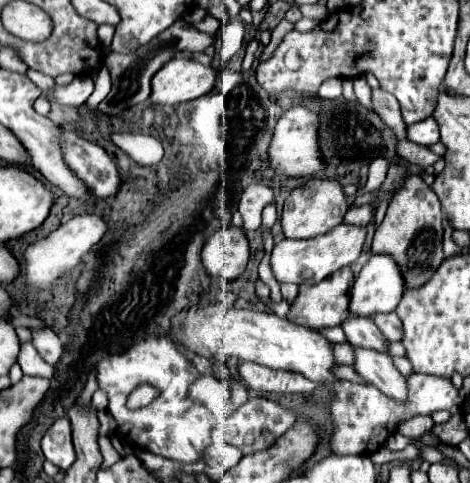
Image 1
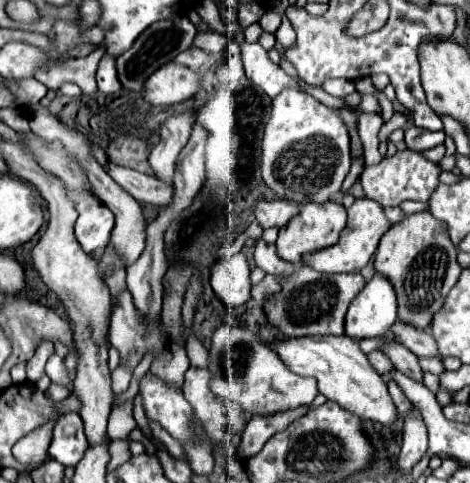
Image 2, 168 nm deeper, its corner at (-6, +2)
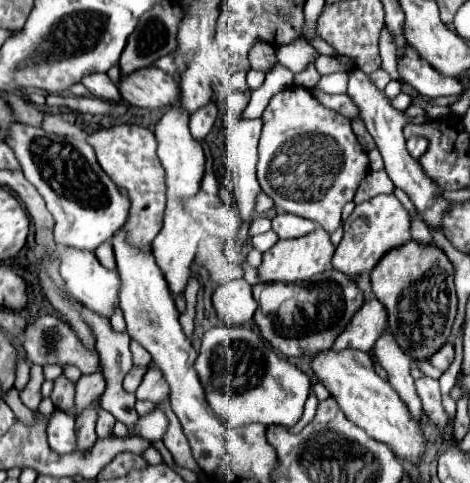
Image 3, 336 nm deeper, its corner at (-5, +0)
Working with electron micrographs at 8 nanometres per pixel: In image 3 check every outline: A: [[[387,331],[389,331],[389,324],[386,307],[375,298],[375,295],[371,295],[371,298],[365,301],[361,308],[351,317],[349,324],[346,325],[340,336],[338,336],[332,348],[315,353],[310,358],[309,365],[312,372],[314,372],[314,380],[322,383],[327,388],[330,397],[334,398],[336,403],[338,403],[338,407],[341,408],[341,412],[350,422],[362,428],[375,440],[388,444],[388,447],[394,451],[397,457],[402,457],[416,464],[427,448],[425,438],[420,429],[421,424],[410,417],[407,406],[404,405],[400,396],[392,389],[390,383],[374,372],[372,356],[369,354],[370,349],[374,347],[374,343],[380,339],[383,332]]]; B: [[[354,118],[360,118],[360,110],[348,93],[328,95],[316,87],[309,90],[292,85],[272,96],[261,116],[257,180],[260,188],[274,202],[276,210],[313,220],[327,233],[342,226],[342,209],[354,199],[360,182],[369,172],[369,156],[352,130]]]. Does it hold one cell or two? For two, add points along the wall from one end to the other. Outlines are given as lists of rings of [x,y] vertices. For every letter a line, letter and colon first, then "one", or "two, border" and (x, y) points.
A: two, border (331, 349), (338, 350), (352, 347), (368, 352)
B: two, border (311, 90), (310, 92), (318, 100), (351, 121)

